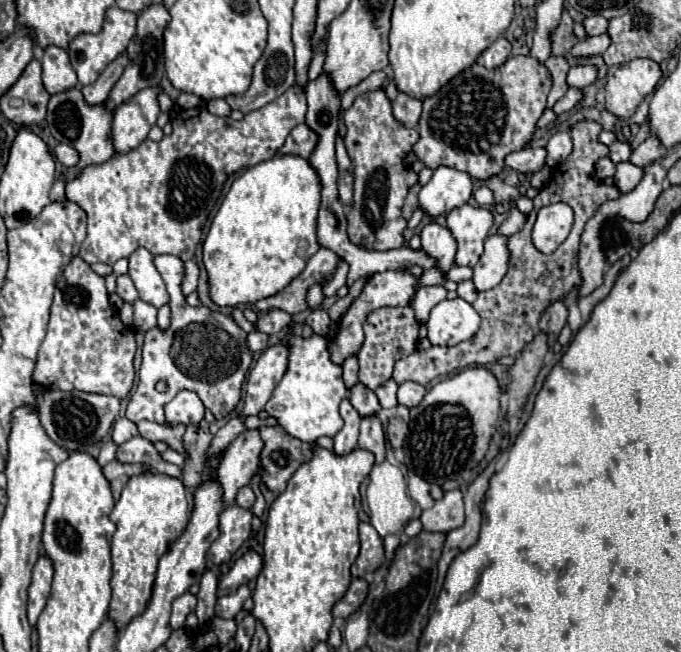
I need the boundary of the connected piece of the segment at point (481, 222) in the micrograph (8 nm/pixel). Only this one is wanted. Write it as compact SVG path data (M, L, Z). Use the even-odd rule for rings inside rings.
M461 206L449 214L449 230L457 242L457 266L473 268L483 254L483 242L493 226L493 212L481 206Z

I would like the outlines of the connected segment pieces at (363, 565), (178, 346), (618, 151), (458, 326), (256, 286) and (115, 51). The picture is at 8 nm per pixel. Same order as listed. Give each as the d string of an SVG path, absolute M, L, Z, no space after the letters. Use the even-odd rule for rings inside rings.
M361 522L359 536L361 536L361 552L350 568L352 578L364 577L367 572L375 572L385 560L383 540L371 524Z
M163 254L155 256L155 268L163 276L171 302L171 326L161 330L159 326L149 330L141 348L141 370L139 370L139 386L131 396L127 406L127 418L133 422L153 420L157 424L165 424L163 406L183 388L199 394L203 404L213 410L215 418L227 416L237 402L241 400L241 384L251 366L253 354L245 346L245 332L233 322L233 318L215 312L205 306L189 306L181 292L181 282L185 276L185 264L179 256ZM157 382L165 382L165 392L155 392Z
M615 140L611 146L609 146L609 154L607 154L615 164L619 162L627 162L629 156L631 156L631 146L627 142L621 142L621 140Z
M443 300L439 302L427 320L427 338L437 346L455 346L463 340L469 340L479 330L481 318L475 308L461 300Z
M277 154L273 156L271 160L265 160L265 162L259 162L251 168L247 168L229 188L217 216L213 218L213 224L209 228L209 234L203 242L203 264L207 268L207 274L209 274L209 288L211 288L211 298L215 304L219 306L239 306L239 304L253 304L261 298L267 298L267 296L273 296L277 294L279 290L283 290L295 276L299 276L299 272L305 268L305 256L303 254L315 254L321 246L317 242L317 210L319 210L319 176L317 172L311 168L309 160L301 158L301 156L295 156L295 154Z
M111 6L105 12L105 22L103 22L103 28L99 34L85 34L83 32L71 40L69 58L71 58L71 64L77 72L79 82L83 86L93 84L99 78L99 74L103 72L103 68L127 48L129 40L135 36L135 20L137 20L135 12L127 12L127 10L121 10L117 6Z

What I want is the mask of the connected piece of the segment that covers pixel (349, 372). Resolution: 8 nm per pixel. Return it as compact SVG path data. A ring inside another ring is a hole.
M347 358L345 364L343 364L343 382L347 388L353 388L359 380L357 380L357 372L359 372L359 366L357 366L357 358Z

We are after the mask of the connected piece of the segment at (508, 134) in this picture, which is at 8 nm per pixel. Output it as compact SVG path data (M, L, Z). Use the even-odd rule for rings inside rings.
M511 56L497 70L475 64L455 76L435 96L423 100L419 140L413 152L431 170L449 166L467 172L475 180L499 176L505 168L505 156L529 146L537 120L545 112L551 84L551 72L533 56Z

